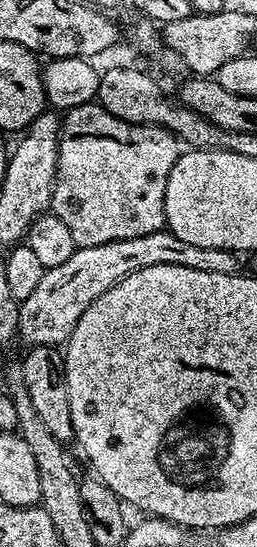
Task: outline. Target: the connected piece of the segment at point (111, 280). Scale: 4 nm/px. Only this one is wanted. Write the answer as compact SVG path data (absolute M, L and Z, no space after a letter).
M164 228L139 238L116 239L114 242L102 243L101 246L79 247L60 266L45 269L37 289L19 303L17 337L27 347L42 344L60 346L67 343L74 326L90 304L126 274L136 270L146 269L148 266L176 265L206 273L237 275L241 271L240 260L241 257L235 252L216 247L193 246Z

